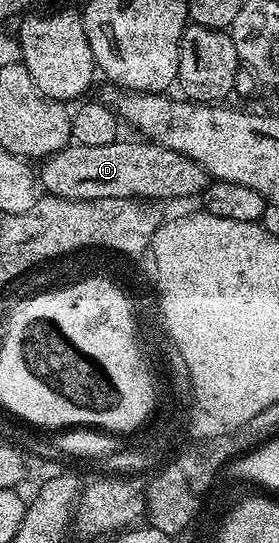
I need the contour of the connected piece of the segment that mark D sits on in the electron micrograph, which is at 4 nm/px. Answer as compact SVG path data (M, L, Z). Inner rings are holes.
M119 138L114 144L107 146L83 146L76 142L55 154L46 156L39 168L39 184L51 196L64 200L102 200L103 198L138 199L142 202L161 200L185 200L188 196L200 197L205 187L211 182L209 173L191 158L179 154L175 150L167 150L161 144L146 142L144 139L125 140Z

